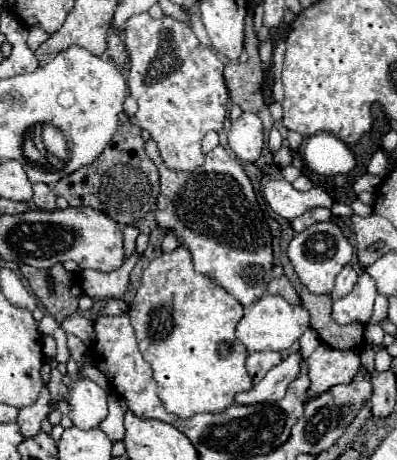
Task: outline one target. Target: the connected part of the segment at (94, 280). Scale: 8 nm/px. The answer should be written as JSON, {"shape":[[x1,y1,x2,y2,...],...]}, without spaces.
{"shape":[[132,253,120,269,110,271,110,273,102,273,102,271,94,271,94,269,84,269,82,271,82,289,86,295,90,297,122,297,128,285,128,275,132,271,132,267,140,261,140,253]]}

